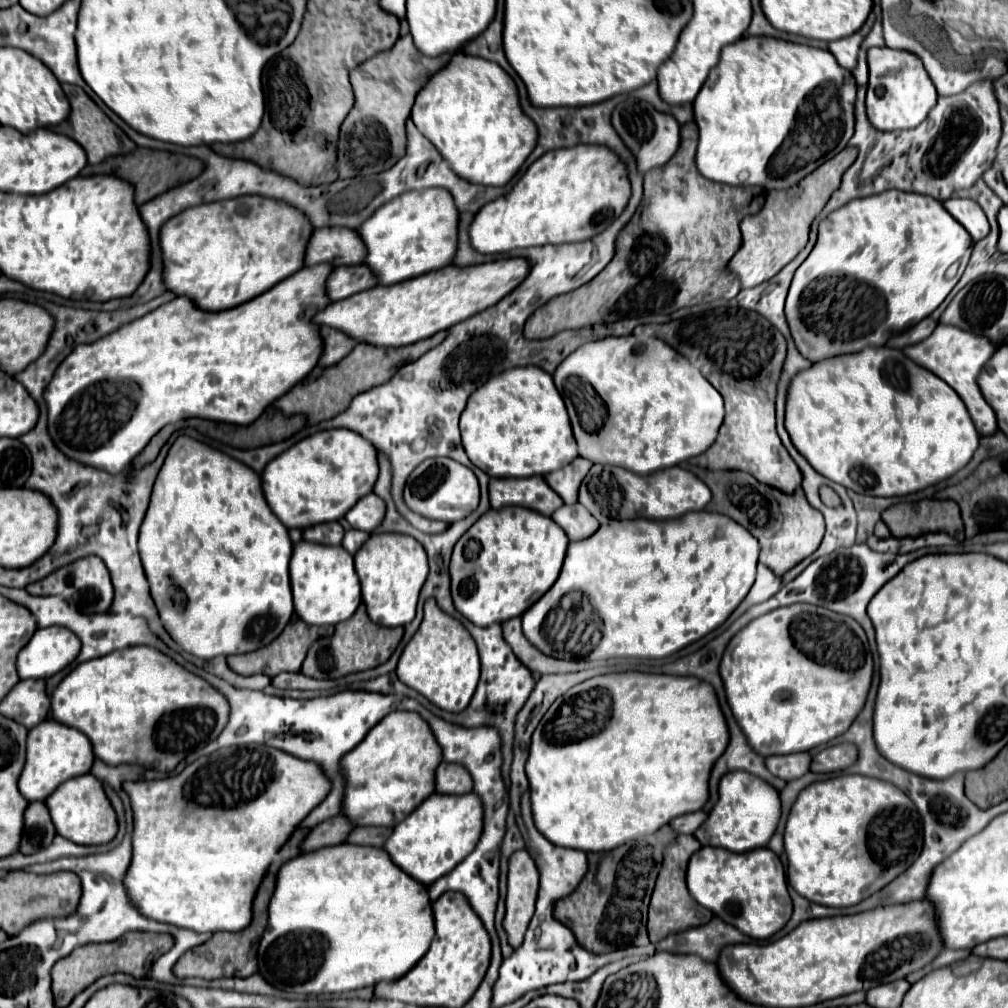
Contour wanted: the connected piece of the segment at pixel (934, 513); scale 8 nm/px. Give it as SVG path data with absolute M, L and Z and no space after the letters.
M953 500L897 504L883 512L883 522L889 526L895 538L915 538L927 532L947 532L957 536L963 530L959 506Z

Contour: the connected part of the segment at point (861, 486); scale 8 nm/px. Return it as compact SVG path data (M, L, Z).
M887 346L863 348L861 352L855 352L855 354L843 354L837 358L827 358L825 362L813 364L809 370L801 370L801 374L797 374L797 378L793 378L793 382L789 384L789 390L787 390L785 428L787 428L795 448L807 458L807 462L819 474L823 474L825 478L831 478L833 482L837 482L837 484L853 490L853 492L861 492L861 494L869 494L869 496L905 496L905 494L923 490L931 484L937 484L937 482L953 476L955 472L959 472L971 460L971 456L975 454L975 450L979 446L979 434L973 426L971 416L967 414L965 404L957 396L957 392L953 392L953 388L949 384L945 384L941 378L937 378L929 370L917 366L907 356L903 356L901 350L893 350Z

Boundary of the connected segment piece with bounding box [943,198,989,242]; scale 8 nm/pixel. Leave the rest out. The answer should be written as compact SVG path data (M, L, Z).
M947 198L943 200L943 206L971 234L975 242L989 234L989 222L977 202L969 198Z

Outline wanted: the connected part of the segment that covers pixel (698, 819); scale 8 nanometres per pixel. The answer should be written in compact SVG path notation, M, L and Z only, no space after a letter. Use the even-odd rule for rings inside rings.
M699 810L699 812L685 814L685 816L677 816L677 818L671 822L671 826L675 824L675 830L681 832L681 834L693 834L693 832L703 824L705 818L707 818L707 814L705 814L703 810Z

